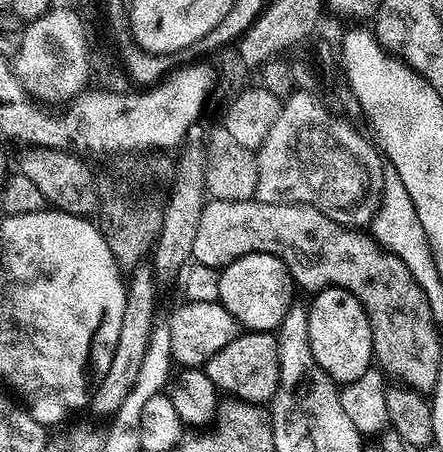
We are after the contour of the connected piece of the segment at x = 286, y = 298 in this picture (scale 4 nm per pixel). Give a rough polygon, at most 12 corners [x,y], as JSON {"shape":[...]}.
{"shape":[[274,255],[219,270],[219,303],[253,333],[279,330],[294,282]]}

